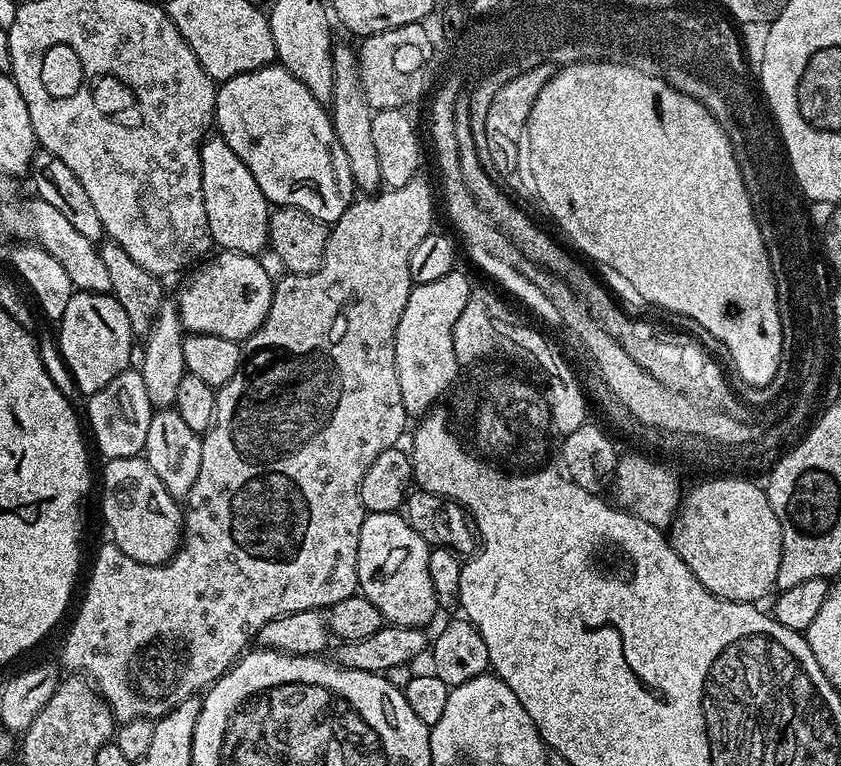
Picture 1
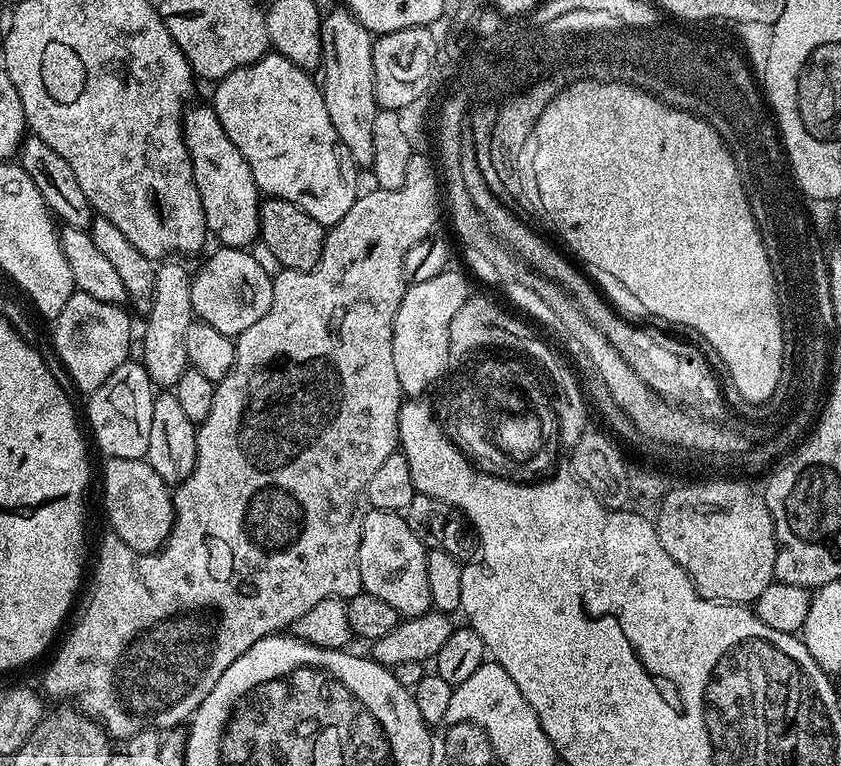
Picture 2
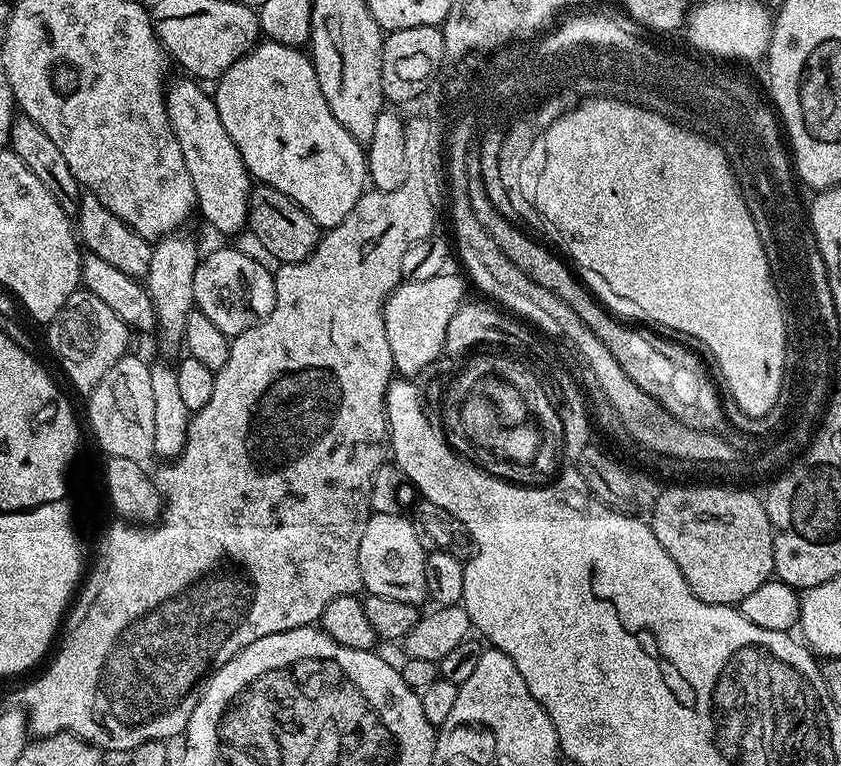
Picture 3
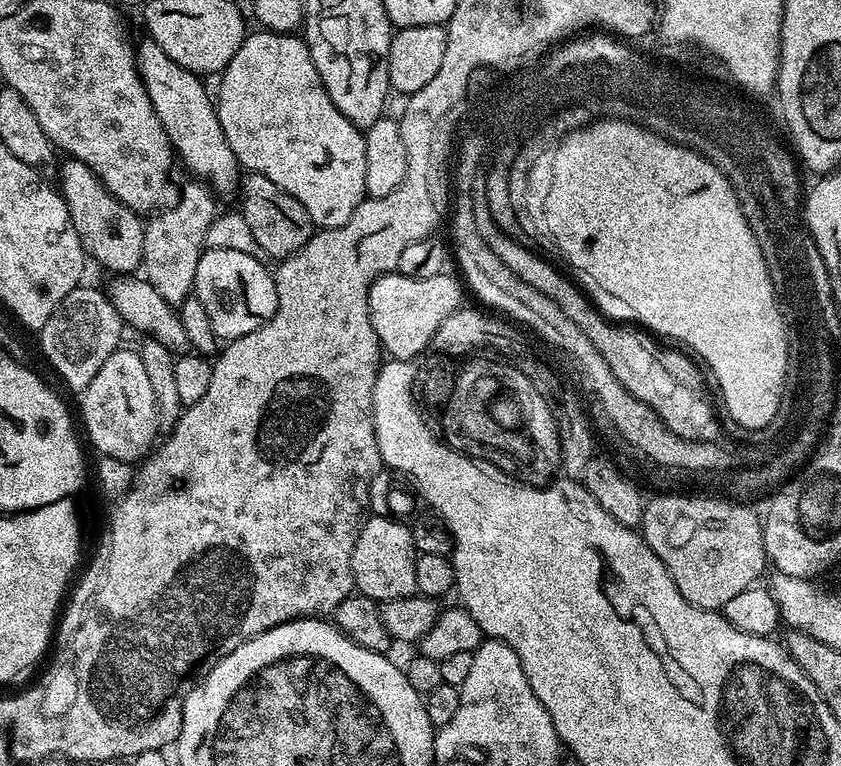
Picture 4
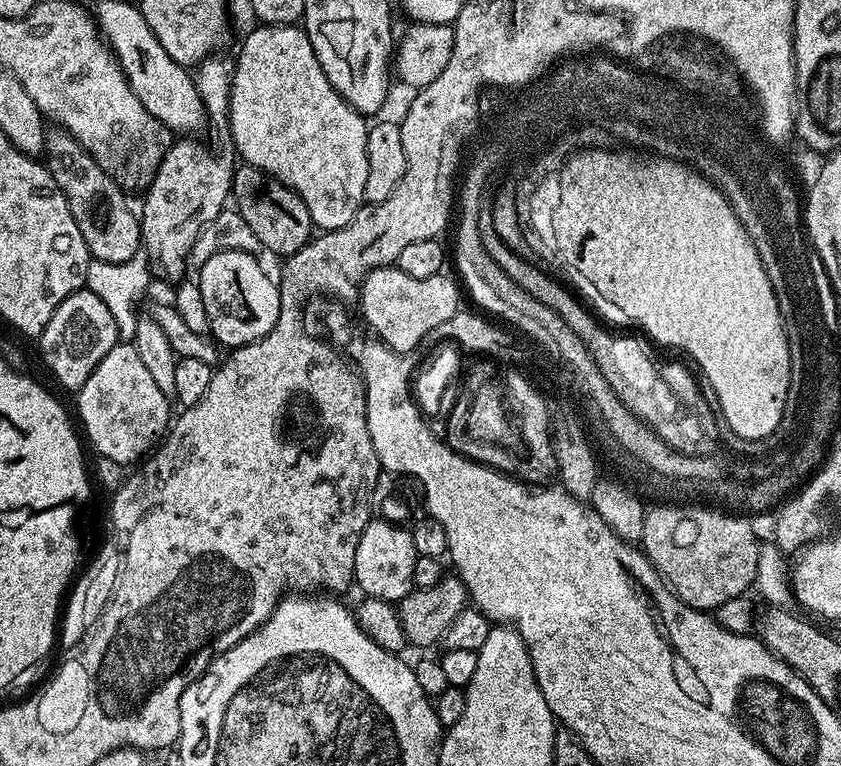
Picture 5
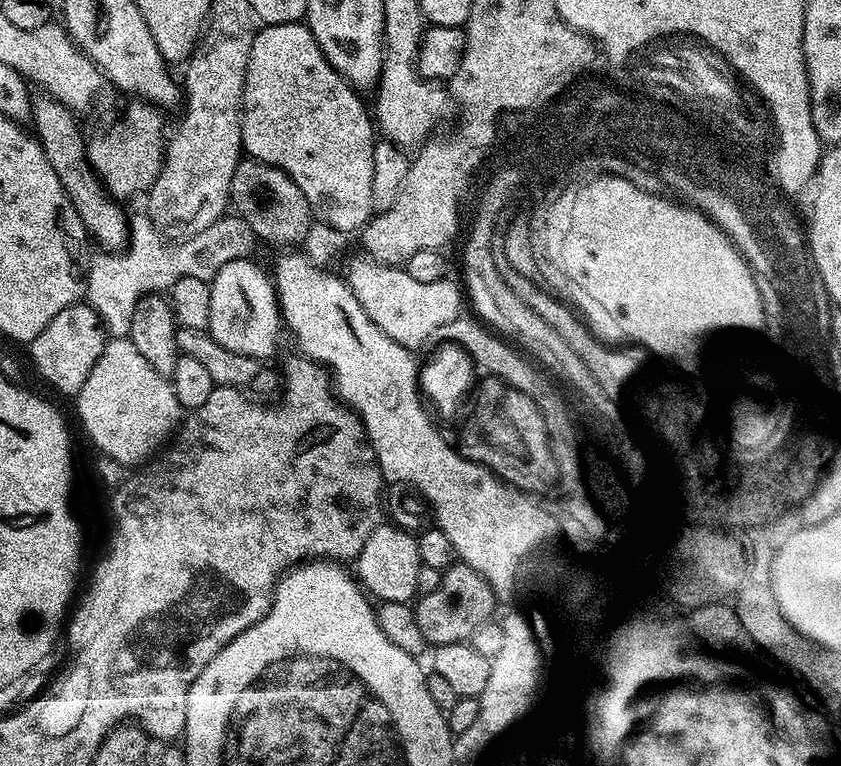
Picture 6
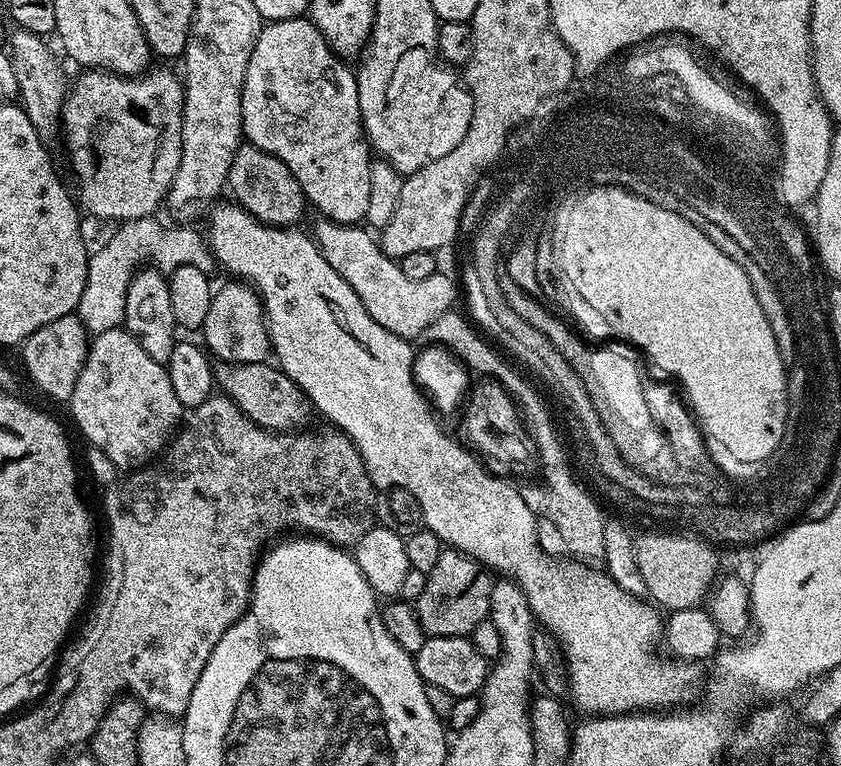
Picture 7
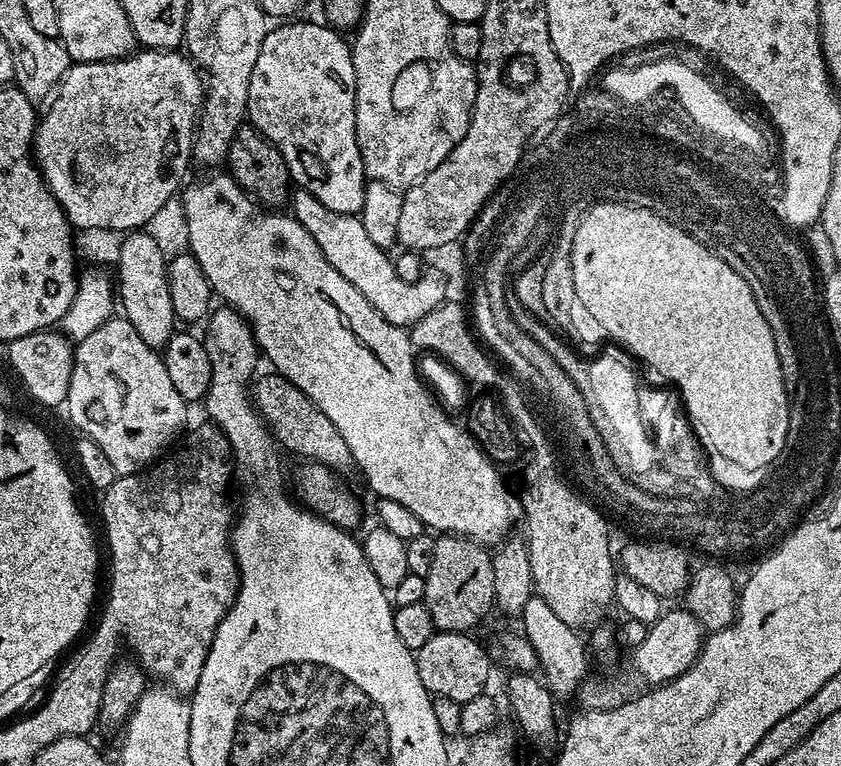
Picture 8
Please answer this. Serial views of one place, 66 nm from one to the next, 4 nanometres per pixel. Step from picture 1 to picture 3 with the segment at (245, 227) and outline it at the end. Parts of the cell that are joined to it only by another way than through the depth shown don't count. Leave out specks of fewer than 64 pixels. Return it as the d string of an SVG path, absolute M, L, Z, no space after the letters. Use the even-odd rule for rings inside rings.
M183 79L167 85L164 101L174 138L178 138L182 158L186 158L186 170L190 170L190 182L194 182L198 212L210 227L239 233L248 222L248 197L254 181L242 162L242 154L238 154L238 146L234 146L222 118L218 118L215 99L209 93L207 96L195 79Z

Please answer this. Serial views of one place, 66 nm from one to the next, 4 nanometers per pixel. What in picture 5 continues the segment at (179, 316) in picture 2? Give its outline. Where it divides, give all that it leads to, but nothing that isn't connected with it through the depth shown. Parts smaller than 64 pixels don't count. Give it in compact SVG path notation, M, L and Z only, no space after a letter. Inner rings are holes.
M220 54L208 57L194 74L205 117L209 125L212 123L217 144L213 148L207 148L206 145L199 144L196 138L177 139L162 158L156 177L143 193L144 205L138 208L143 251L154 265L155 271L160 271L171 282L179 281L185 275L184 267L189 267L193 242L200 231L226 208L232 194L234 145L228 118L234 64L229 57L222 57Z

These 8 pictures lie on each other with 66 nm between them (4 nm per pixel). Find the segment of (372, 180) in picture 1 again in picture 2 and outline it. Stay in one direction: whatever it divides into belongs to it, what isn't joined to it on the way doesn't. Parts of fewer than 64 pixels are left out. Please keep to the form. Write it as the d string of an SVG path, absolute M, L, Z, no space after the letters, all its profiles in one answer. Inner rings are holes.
M340 6L320 21L320 33L324 43L322 61L322 91L326 102L326 114L338 130L338 138L350 150L350 158L361 169L371 169L374 162L374 118L378 111L374 90L373 33L356 21L347 7Z

